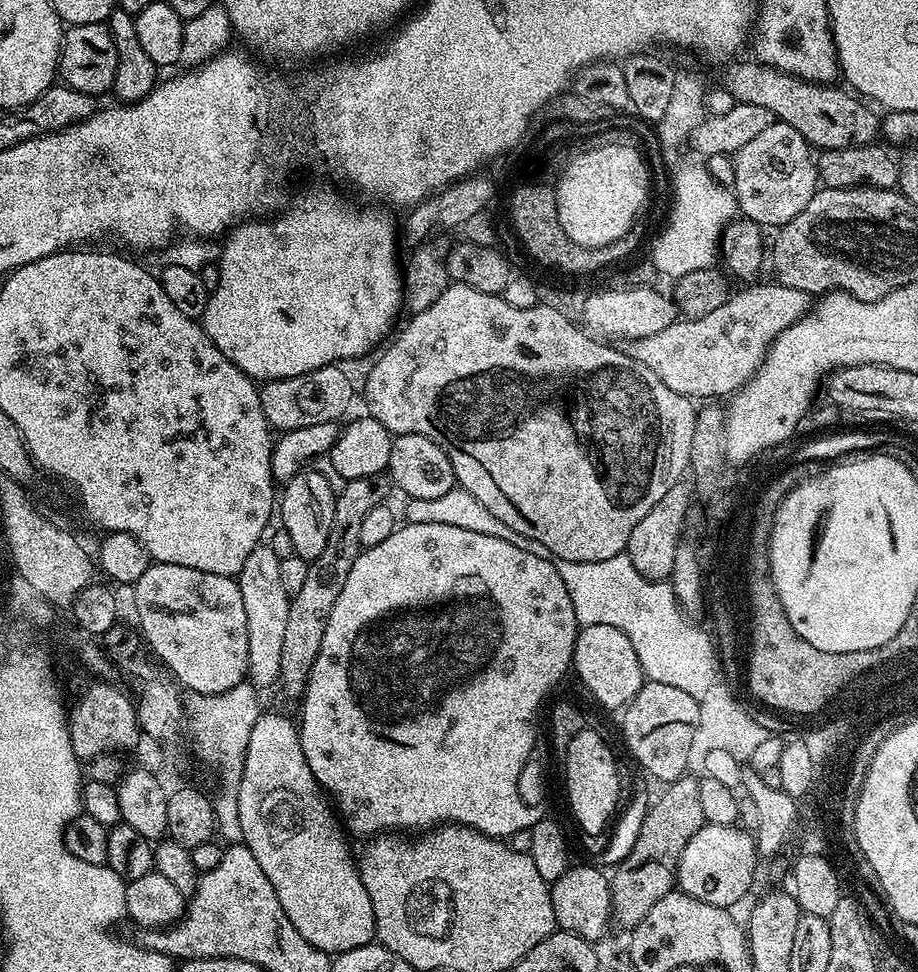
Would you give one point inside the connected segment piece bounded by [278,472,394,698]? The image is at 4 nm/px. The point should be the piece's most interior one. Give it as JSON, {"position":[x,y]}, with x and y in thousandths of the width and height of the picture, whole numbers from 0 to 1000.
{"position":[338,627]}

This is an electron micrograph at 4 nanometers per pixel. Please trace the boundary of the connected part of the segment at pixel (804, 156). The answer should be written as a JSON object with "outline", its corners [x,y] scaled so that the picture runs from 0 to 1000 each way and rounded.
{"outline":[[[842,126],[830,134],[818,146],[813,146],[808,154],[804,154],[800,162],[800,201],[805,221],[812,226],[819,226],[821,229],[836,233],[849,233],[861,228],[861,224],[869,224],[874,216],[878,216],[878,208],[887,204],[891,197],[891,165],[887,159],[883,148],[865,134],[865,130]]]}

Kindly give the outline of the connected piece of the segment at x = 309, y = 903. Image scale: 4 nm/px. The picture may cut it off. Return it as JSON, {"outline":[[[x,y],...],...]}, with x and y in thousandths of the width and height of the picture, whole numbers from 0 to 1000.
{"outline":[[[288,730],[281,743],[277,743],[272,763],[268,763],[264,805],[259,809],[259,846],[264,846],[264,867],[277,883],[281,883],[281,891],[285,891],[285,899],[294,903],[294,912],[298,912],[298,920],[303,920],[312,944],[320,949],[320,957],[325,957],[338,973],[358,981],[369,981],[410,967],[407,932],[403,932],[403,920],[399,920],[389,886],[386,881],[383,885],[383,877],[379,873],[380,861],[358,820],[342,800],[333,776],[329,776],[327,750],[319,738],[317,741],[305,733]]]}

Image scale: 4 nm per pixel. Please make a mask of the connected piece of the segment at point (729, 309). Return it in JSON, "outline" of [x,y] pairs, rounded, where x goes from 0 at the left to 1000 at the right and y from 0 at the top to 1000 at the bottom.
{"outline":[[[819,290],[807,300],[798,299],[782,319],[759,329],[739,327],[725,340],[708,344],[683,355],[683,365],[694,374],[712,381],[730,401],[751,409],[758,407],[796,408],[815,392],[832,371],[837,358],[865,331],[875,327],[887,309],[865,294],[844,290]]]}

